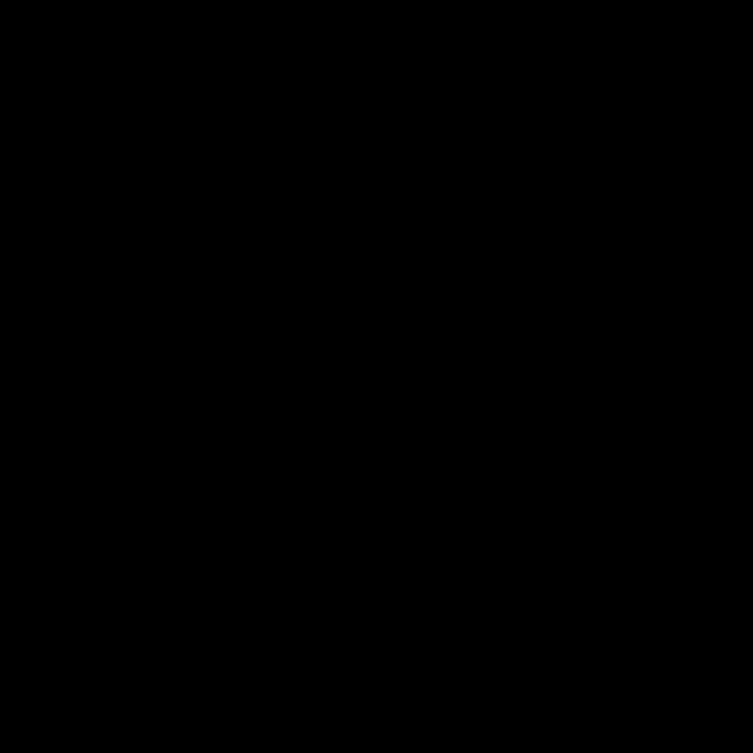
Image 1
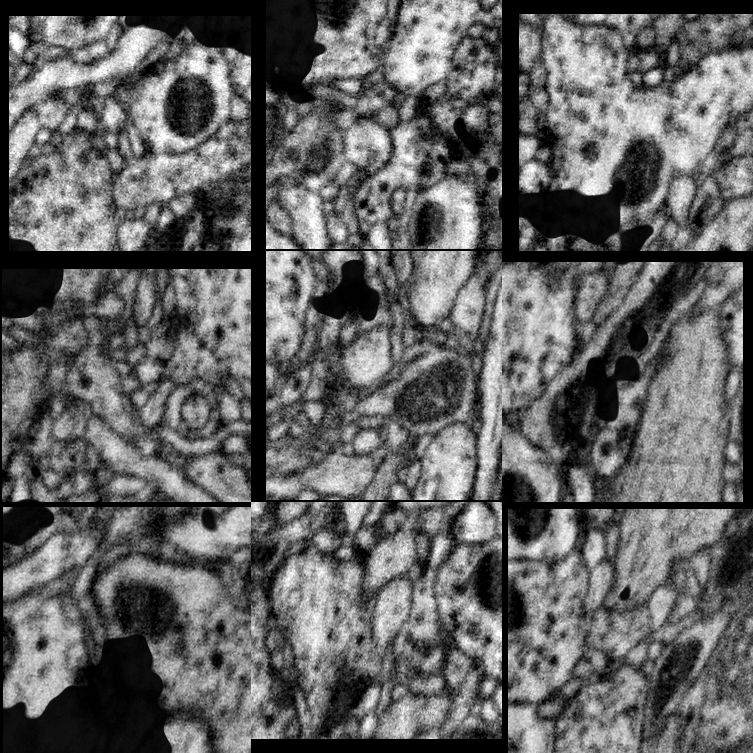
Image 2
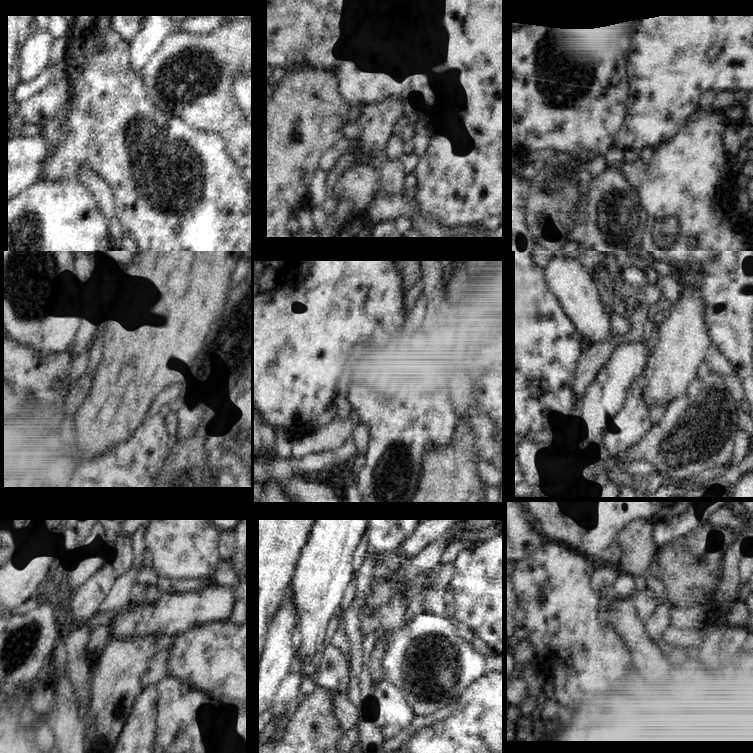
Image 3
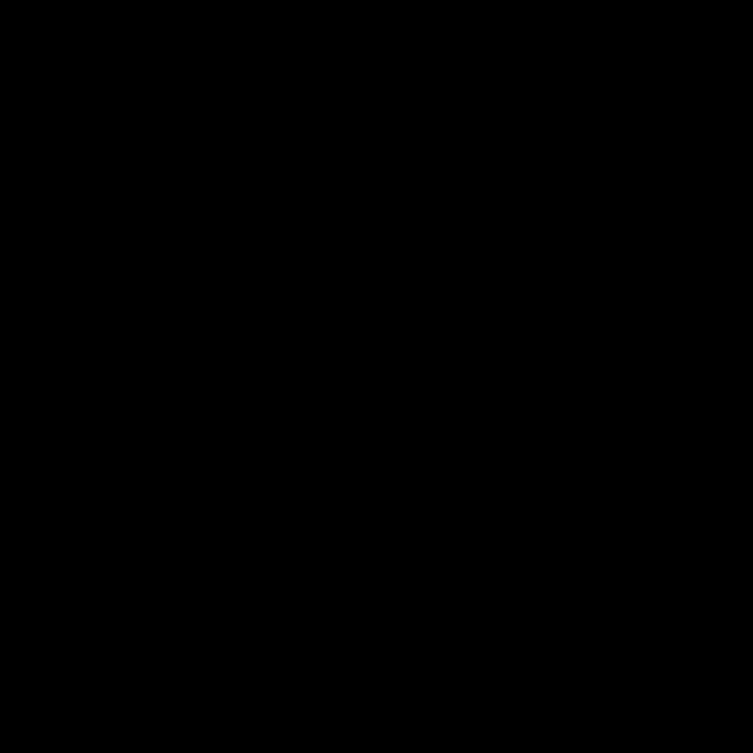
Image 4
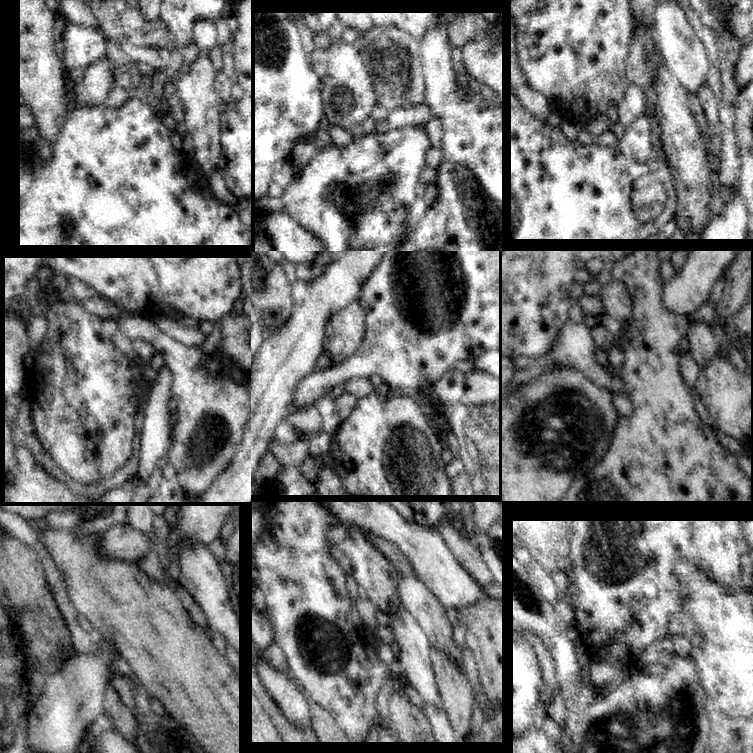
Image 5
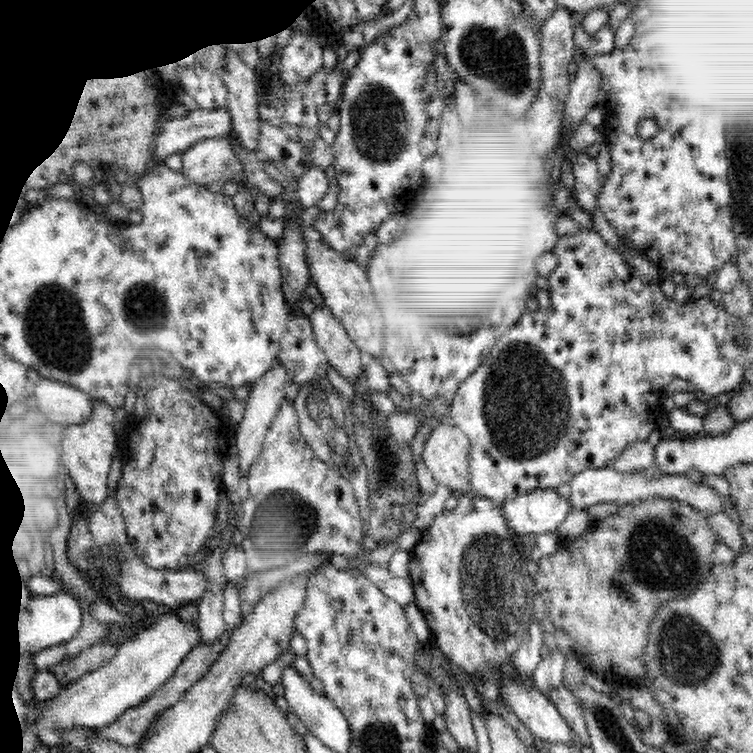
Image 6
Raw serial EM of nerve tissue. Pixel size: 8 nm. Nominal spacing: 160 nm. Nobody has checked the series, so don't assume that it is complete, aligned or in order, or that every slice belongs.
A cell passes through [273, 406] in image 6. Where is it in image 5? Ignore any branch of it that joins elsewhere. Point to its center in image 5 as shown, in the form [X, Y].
[156, 438]

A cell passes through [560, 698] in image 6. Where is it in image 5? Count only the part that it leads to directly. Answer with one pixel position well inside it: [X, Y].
[470, 558]

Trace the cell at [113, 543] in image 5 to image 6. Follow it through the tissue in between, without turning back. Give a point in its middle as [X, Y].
[142, 666]

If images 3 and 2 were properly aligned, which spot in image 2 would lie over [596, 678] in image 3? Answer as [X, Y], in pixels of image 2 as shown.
[615, 161]

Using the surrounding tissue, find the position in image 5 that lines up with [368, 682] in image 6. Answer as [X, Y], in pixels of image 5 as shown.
[299, 568]

